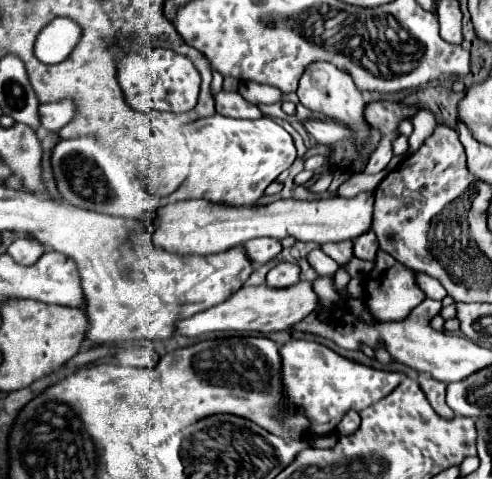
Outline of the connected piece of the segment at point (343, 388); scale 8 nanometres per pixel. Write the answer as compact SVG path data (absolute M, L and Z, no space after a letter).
M289 341L281 347L283 385L287 403L303 407L311 421L311 435L333 433L347 411L363 411L371 403L387 397L407 375L361 365L337 355L333 349L315 341Z

